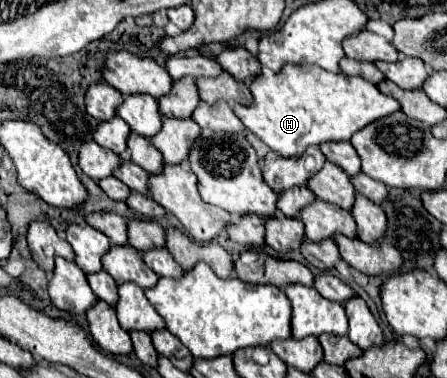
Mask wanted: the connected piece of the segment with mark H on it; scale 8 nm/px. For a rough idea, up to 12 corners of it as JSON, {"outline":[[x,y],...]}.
{"outline":[[284,64],[234,104],[280,156],[350,136],[400,104],[362,76]]}

